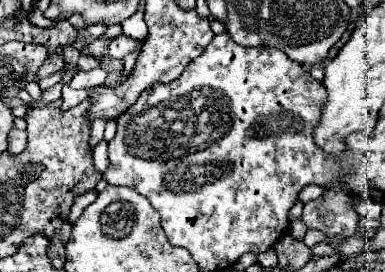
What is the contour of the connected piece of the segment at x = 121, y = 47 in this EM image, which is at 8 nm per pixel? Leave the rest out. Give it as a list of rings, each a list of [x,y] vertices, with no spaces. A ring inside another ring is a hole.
[[[116,36],[116,38],[112,38],[110,42],[108,42],[108,54],[112,56],[112,58],[124,58],[128,52],[132,52],[134,48],[136,48],[136,44],[138,44],[138,40],[134,40],[134,38],[128,38],[128,36]]]

